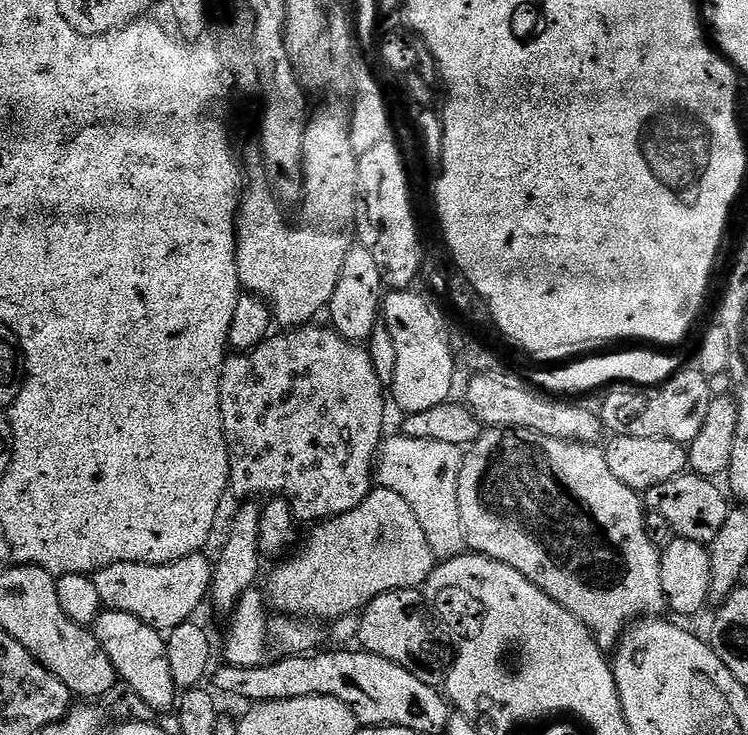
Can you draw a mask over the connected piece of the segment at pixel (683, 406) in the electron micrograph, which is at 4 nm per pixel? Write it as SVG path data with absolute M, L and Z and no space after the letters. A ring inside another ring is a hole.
M689 366L685 372L684 369L677 371L662 384L645 386L624 382L613 387L608 394L602 407L602 419L612 436L658 438L685 446L698 438L698 430L706 426L706 414L713 398L709 377L695 366Z

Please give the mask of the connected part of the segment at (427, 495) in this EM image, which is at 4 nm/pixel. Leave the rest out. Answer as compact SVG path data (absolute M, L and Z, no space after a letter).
M403 434L391 436L381 443L378 453L379 487L394 490L394 494L402 494L402 498L406 498L410 510L414 510L414 518L418 518L418 526L422 526L422 534L426 534L426 542L430 542L430 550L441 561L465 555L468 543L462 530L462 514L458 514L458 478L464 465L465 449L450 446L450 442L418 440Z

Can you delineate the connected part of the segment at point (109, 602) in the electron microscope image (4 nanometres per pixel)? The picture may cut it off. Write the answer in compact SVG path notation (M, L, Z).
M204 554L187 556L172 564L114 562L97 568L92 581L98 586L98 598L102 598L107 611L134 614L134 618L152 628L171 630L189 623L200 603L209 599L213 567L213 561L207 560Z

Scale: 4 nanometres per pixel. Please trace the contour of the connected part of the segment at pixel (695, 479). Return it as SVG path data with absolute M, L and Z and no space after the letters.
M695 474L676 476L670 482L662 482L662 486L654 486L649 492L643 493L642 500L651 511L653 508L654 511L660 512L661 518L676 531L673 533L679 539L693 540L694 542L707 546L712 543L714 538L718 538L718 530L722 530L722 526L726 522L726 514L730 507L729 497L723 491L720 493L712 484L715 483L711 479Z

